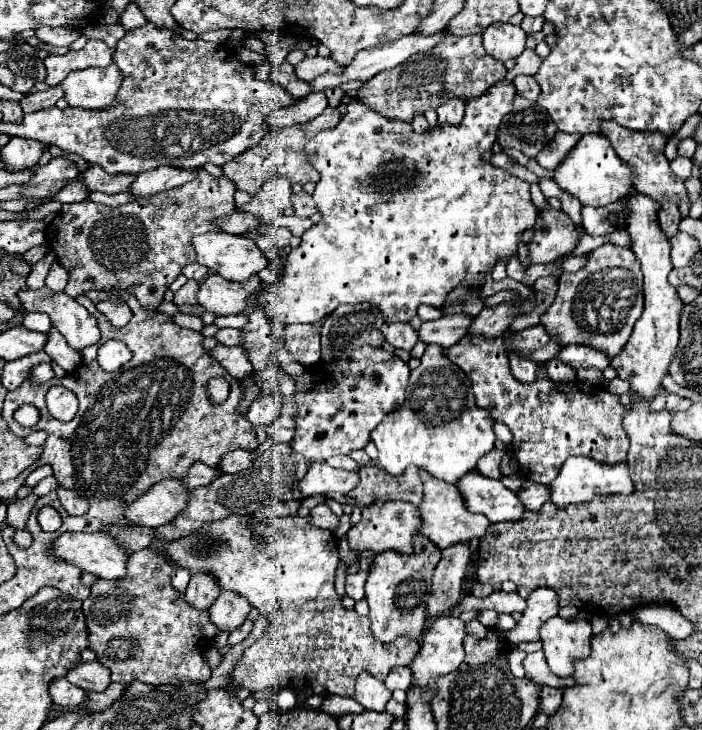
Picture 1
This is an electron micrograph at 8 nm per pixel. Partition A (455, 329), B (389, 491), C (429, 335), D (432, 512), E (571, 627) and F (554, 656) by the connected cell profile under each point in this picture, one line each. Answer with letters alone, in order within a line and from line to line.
A C
B
D
E F

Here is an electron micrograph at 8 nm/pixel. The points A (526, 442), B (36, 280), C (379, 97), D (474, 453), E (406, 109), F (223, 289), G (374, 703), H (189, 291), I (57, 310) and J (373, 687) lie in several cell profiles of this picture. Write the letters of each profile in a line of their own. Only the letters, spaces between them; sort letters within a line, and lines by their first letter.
A
B
C E
D
F
G J
H
I

